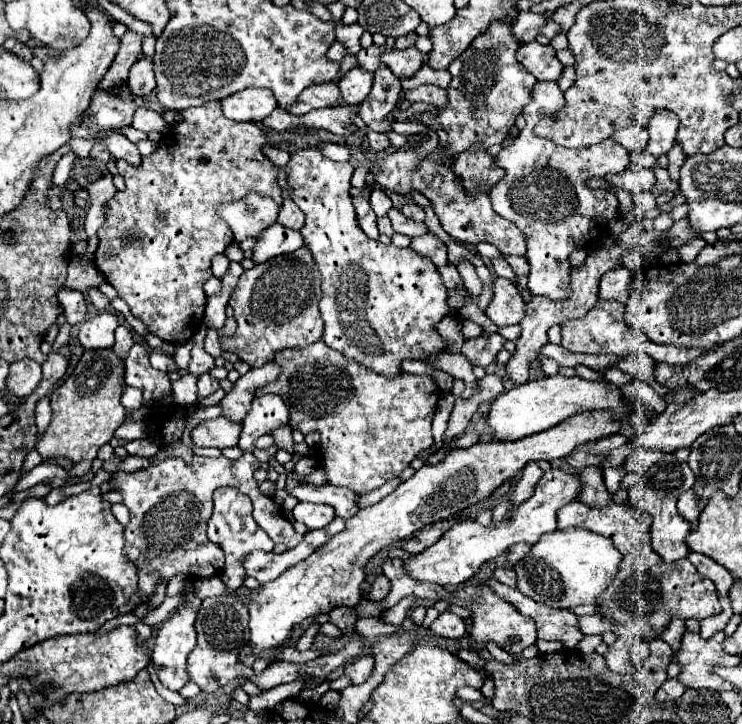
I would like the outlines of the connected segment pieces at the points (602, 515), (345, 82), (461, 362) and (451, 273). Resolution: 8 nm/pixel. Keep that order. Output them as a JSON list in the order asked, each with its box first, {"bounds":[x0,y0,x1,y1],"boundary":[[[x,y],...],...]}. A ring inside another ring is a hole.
[{"bounds":[558,501,722,673],"boundary":[[[572,501],[564,505],[558,511],[558,529],[568,527],[582,527],[592,533],[610,537],[614,547],[624,555],[624,561],[620,565],[620,571],[608,585],[608,591],[604,591],[598,599],[598,609],[604,619],[612,623],[612,633],[616,635],[616,641],[608,645],[606,663],[614,673],[636,673],[638,665],[630,663],[628,649],[636,641],[652,641],[660,635],[648,635],[652,631],[662,633],[672,617],[678,619],[704,619],[710,615],[718,615],[722,611],[720,599],[716,593],[716,587],[710,579],[698,575],[696,567],[688,559],[680,559],[674,563],[664,563],[662,557],[650,547],[650,515],[646,511],[640,511],[632,505],[618,505],[610,503],[604,509],[588,509],[580,501]],[[632,569],[642,569],[638,577],[632,583]],[[638,591],[638,601],[632,601],[632,595]]]},{"bounds":[338,67,372,107],"boundary":[[[354,67],[346,73],[346,77],[338,81],[338,87],[340,87],[340,99],[338,99],[340,107],[358,105],[360,101],[364,101],[364,97],[368,95],[368,89],[372,87],[372,73],[360,67]]]},{"bounds":[426,353,476,400],"boundary":[[[440,353],[440,357],[430,357],[426,361],[428,365],[436,367],[436,369],[442,369],[446,373],[450,373],[452,377],[458,377],[465,383],[464,392],[462,398],[464,400],[470,399],[476,391],[476,377],[472,373],[472,363],[462,355],[462,353]]]},{"bounds":[438,265,464,291],"boundary":[[[444,265],[438,271],[440,271],[442,279],[444,279],[446,289],[454,289],[456,291],[456,289],[460,289],[460,285],[464,285],[462,277],[460,277],[460,273],[458,273],[458,269],[454,265]]]}]

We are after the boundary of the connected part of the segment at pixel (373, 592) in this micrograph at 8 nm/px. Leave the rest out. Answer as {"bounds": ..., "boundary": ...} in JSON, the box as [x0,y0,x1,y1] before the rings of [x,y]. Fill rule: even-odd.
{"bounds":[368,575,390,601],"boundary":[[[374,575],[372,579],[370,579],[370,591],[368,591],[368,597],[372,599],[372,601],[380,601],[380,599],[384,599],[388,593],[390,593],[390,581],[384,577],[384,575]]]}

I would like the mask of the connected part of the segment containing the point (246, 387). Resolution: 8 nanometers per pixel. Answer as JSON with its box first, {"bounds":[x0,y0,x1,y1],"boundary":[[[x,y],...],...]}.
{"bounds":[220,363,280,423],"boundary":[[[268,363],[264,367],[250,369],[246,375],[242,375],[234,383],[234,389],[230,393],[226,393],[224,399],[220,401],[222,415],[226,419],[230,419],[230,421],[242,423],[246,413],[250,411],[250,405],[252,405],[256,389],[260,389],[262,385],[272,383],[278,375],[280,375],[280,369],[278,369],[276,363]]]}

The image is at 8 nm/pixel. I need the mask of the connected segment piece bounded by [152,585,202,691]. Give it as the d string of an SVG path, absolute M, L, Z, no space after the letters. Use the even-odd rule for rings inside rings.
M192 585L186 587L184 591L184 599L182 599L182 605L178 607L178 611L166 621L160 625L158 629L158 637L156 637L156 643L154 643L154 649L152 649L152 663L156 667L156 673L162 681L164 687L172 689L172 691L180 691L188 681L188 669L186 669L186 659L188 659L188 653L194 649L196 645L196 631L194 631L194 619L196 619L196 609L200 607L200 599L194 595L192 591Z

